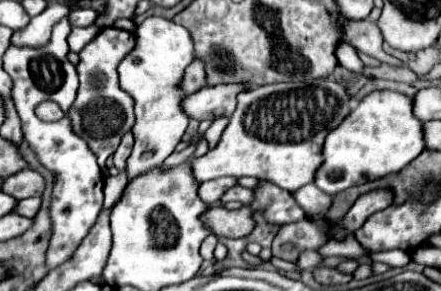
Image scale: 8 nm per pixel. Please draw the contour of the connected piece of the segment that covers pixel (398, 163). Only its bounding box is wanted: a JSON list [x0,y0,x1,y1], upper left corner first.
[314,91,424,195]

